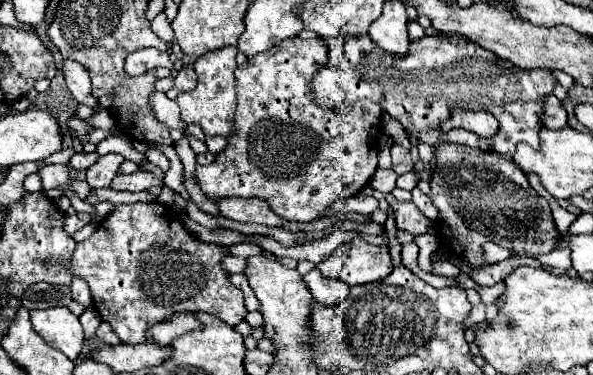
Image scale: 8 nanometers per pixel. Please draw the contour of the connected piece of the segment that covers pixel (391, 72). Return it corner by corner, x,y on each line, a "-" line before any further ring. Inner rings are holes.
368,34
360,38
330,38
326,44
328,64
312,80
316,102
326,108
340,108
344,100
352,104
360,98
372,98
372,102
380,104
384,112
398,120
408,134
430,146
450,142
502,154
514,154
516,144
520,142
526,142
536,150
540,148
538,132
544,126
542,108
558,84
550,70
520,70
458,34
424,36
422,40
412,42
404,56
380,50
-
452,108
488,110
496,116
500,130
492,138
468,134
466,130
438,132
438,124
448,118

